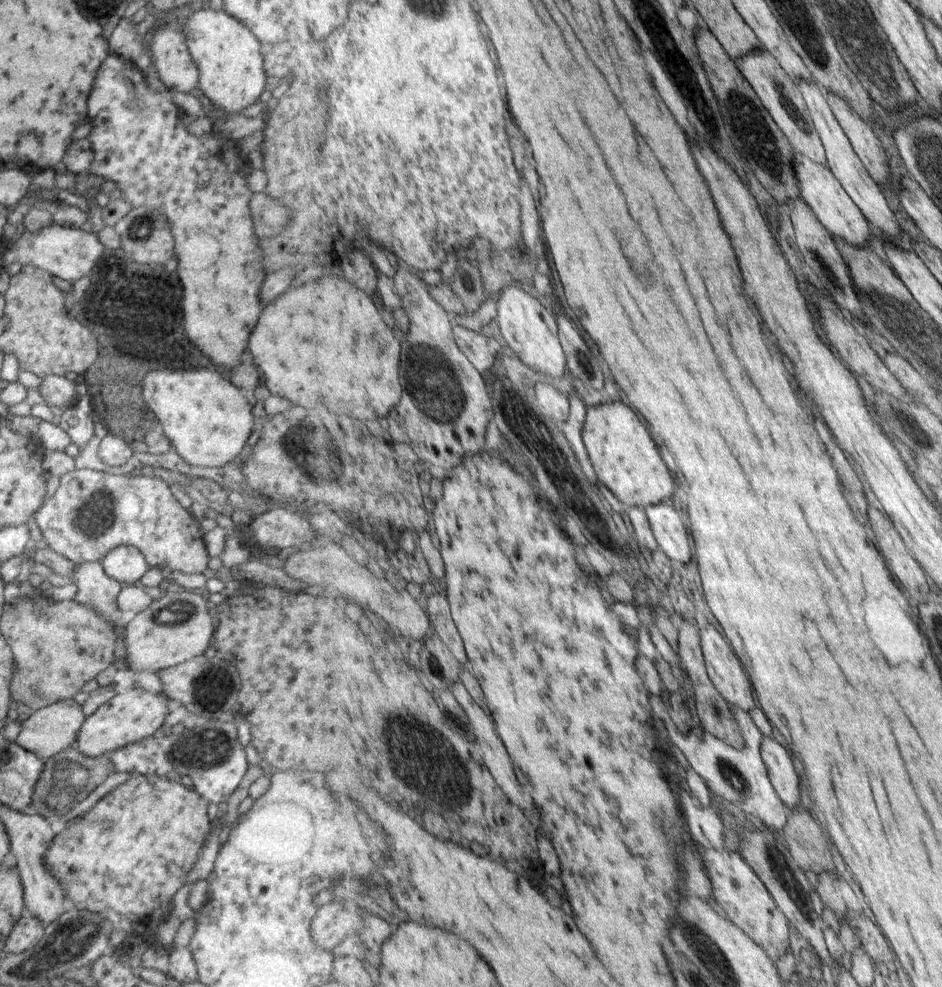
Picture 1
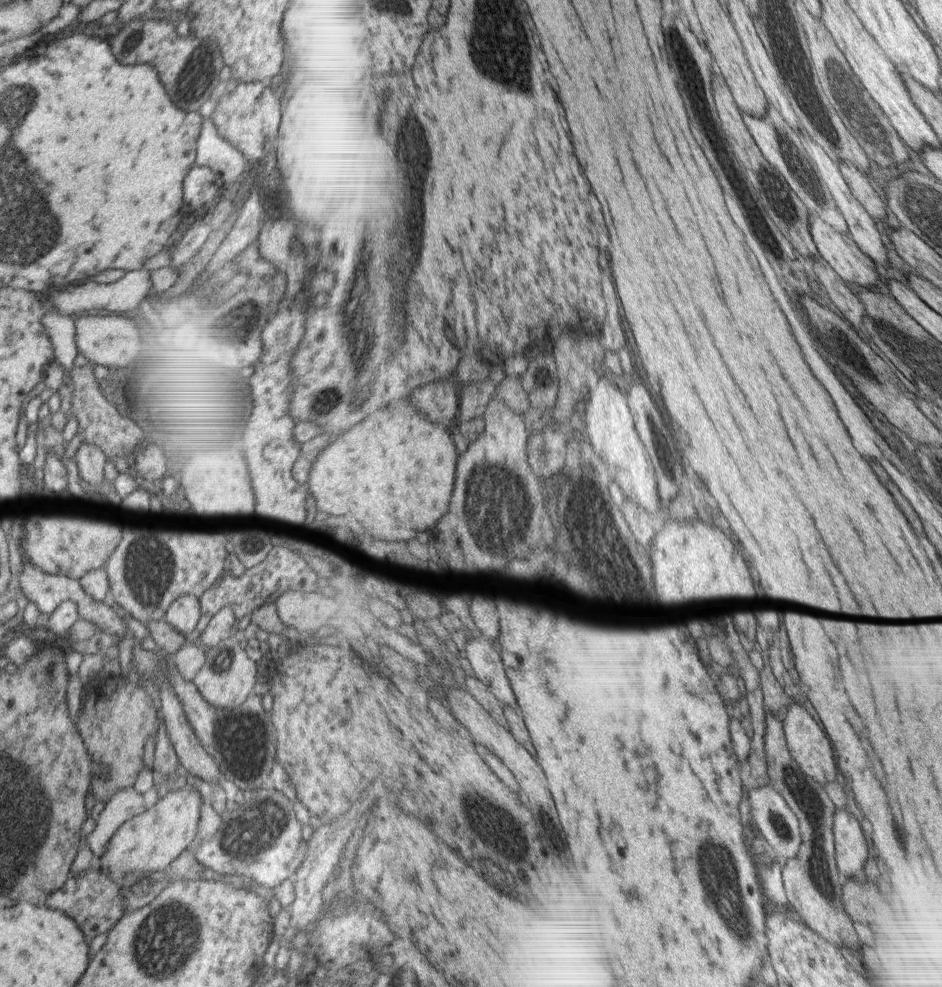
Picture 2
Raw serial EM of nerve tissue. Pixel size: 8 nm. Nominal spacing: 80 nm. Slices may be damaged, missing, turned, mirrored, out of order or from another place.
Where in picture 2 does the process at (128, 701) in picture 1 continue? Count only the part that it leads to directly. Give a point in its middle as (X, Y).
(152, 840)

